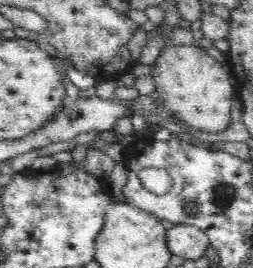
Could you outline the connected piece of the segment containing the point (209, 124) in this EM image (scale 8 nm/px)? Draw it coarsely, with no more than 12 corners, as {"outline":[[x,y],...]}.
{"outline":[[169,44],[151,76],[200,132],[232,125],[237,87],[201,47]]}

